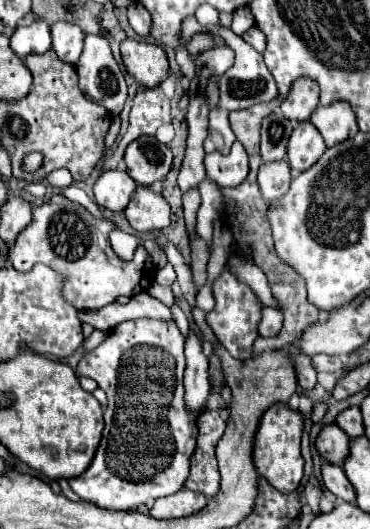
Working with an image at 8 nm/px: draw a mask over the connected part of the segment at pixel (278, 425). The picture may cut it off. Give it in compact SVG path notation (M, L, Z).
M273 404L261 418L259 432L255 436L253 462L259 476L267 476L279 492L295 492L303 478L303 458L301 458L301 434L305 416L299 410L289 408L289 404Z

